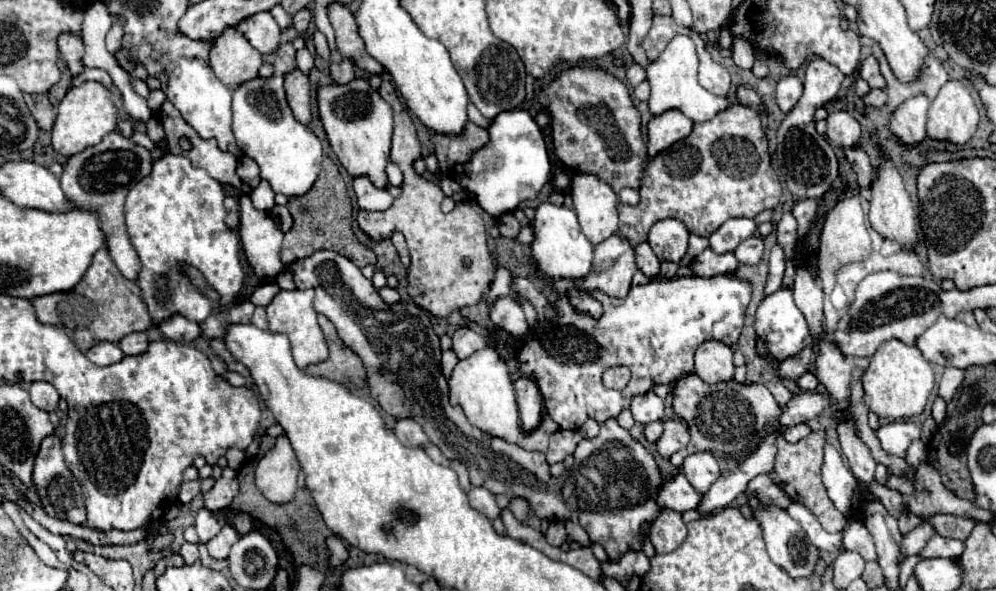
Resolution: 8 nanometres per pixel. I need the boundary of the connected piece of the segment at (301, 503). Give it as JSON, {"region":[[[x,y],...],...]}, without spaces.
{"region":[[[254,459],[246,461],[242,465],[242,469],[238,471],[238,483],[240,483],[240,493],[232,499],[232,505],[230,509],[232,511],[244,511],[244,513],[250,513],[254,519],[270,525],[272,529],[278,531],[278,535],[282,537],[284,545],[290,549],[296,565],[300,567],[302,563],[320,563],[322,559],[322,547],[324,547],[324,541],[326,537],[332,535],[332,531],[324,525],[320,513],[316,511],[314,507],[314,501],[308,493],[308,489],[298,489],[296,493],[296,499],[288,505],[274,505],[270,503],[254,485]]]}

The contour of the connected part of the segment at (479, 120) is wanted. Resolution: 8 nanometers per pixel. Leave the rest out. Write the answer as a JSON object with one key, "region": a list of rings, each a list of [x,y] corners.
{"region":[[[468,103],[468,119],[470,119],[472,123],[480,125],[480,127],[488,127],[488,125],[490,125],[490,119],[486,119],[486,117],[476,109],[474,103]]]}

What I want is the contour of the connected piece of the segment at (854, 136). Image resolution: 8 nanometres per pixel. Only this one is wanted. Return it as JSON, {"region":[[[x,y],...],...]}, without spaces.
{"region":[[[836,111],[826,117],[826,135],[838,147],[852,147],[858,145],[860,125],[852,115]]]}

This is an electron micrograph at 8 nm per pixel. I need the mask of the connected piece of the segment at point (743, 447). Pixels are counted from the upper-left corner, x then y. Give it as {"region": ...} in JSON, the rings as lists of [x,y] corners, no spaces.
{"region":[[[684,375],[676,381],[672,395],[674,411],[688,423],[690,429],[690,443],[670,457],[674,467],[682,467],[682,461],[696,451],[710,451],[716,457],[744,461],[744,457],[750,455],[778,425],[780,407],[764,385],[740,385],[736,381],[708,385],[696,375]]]}

